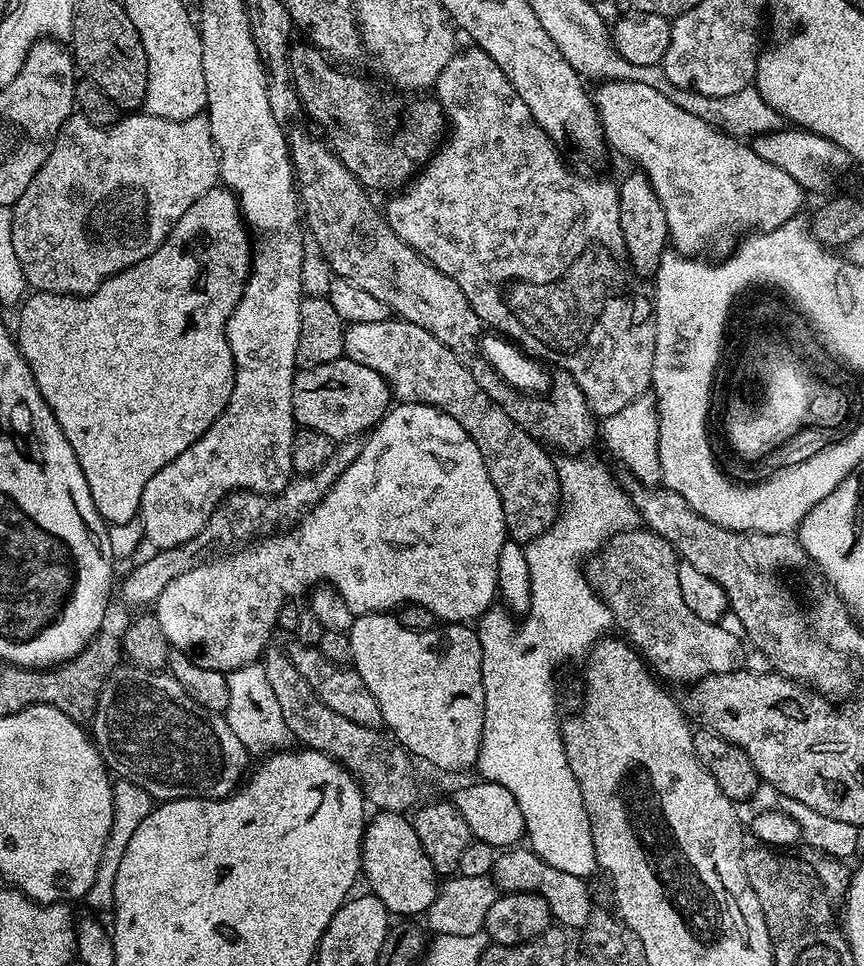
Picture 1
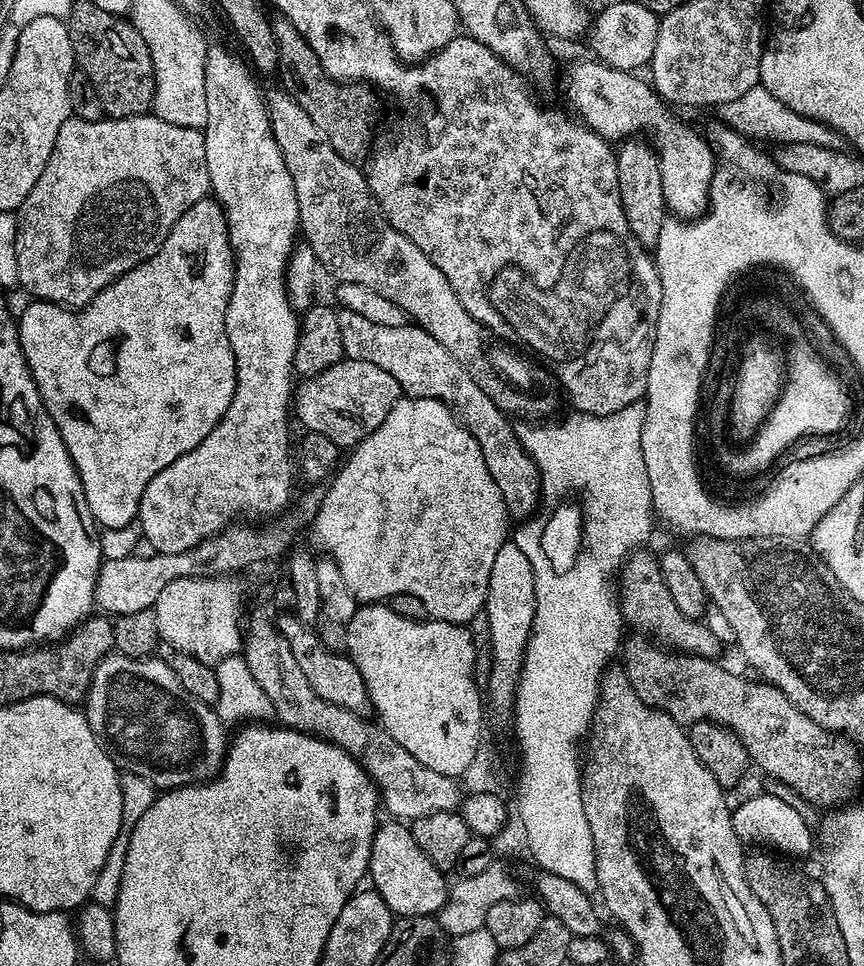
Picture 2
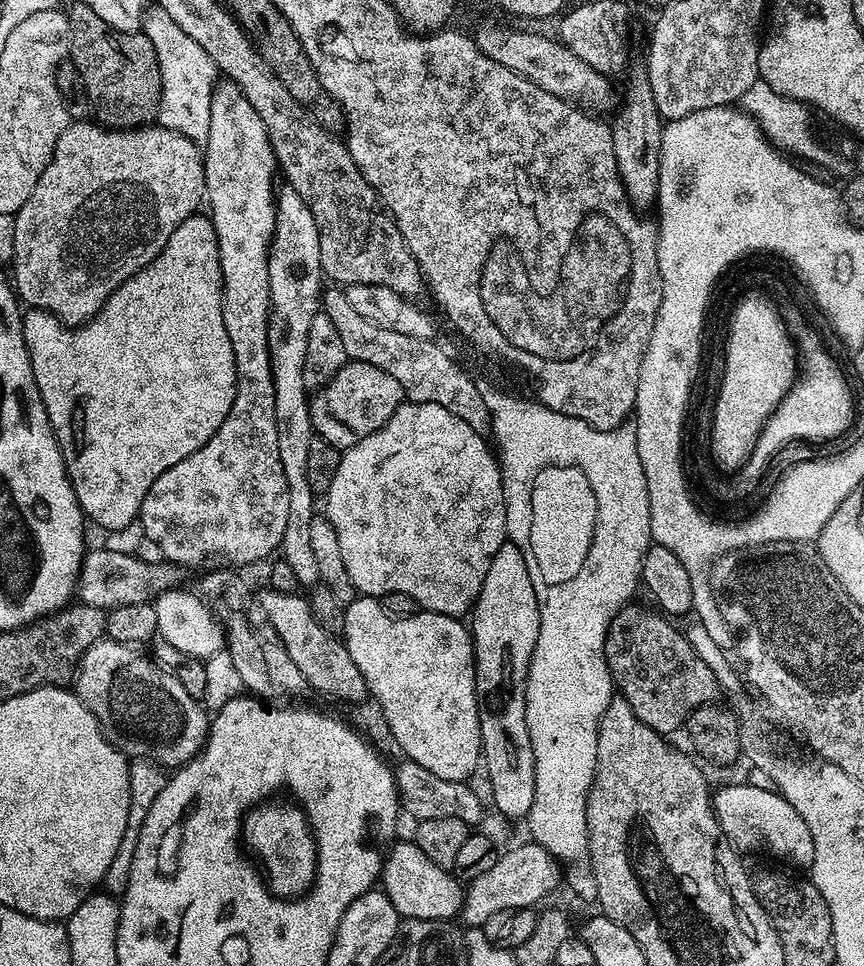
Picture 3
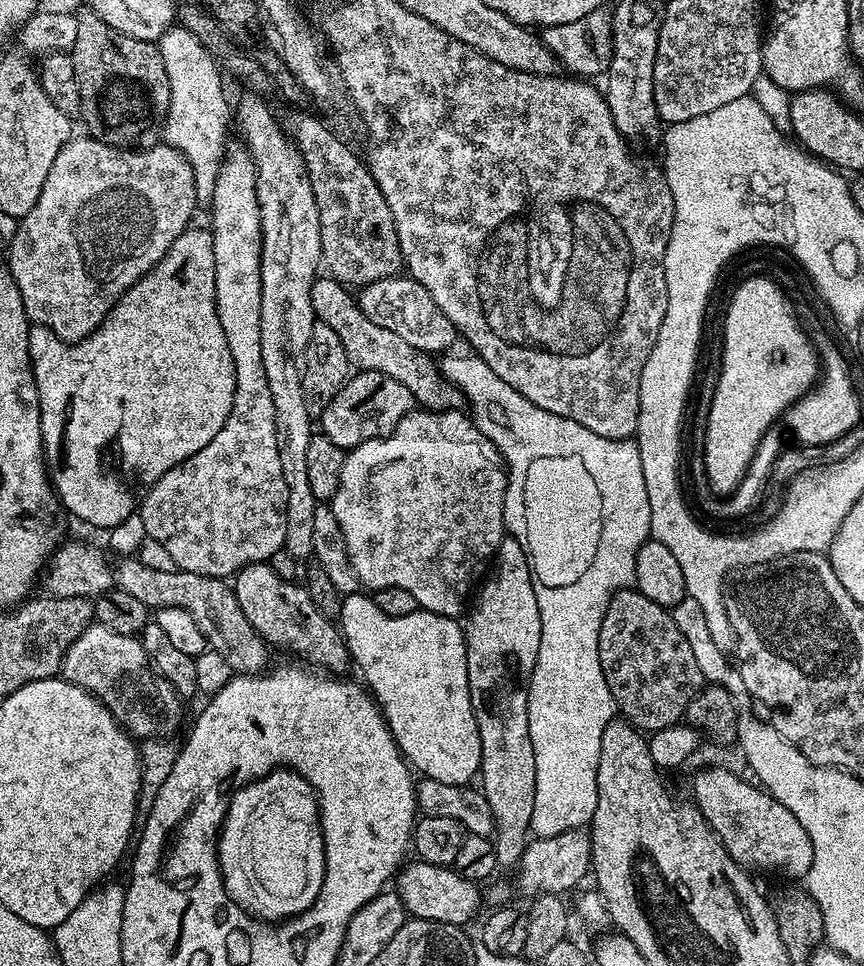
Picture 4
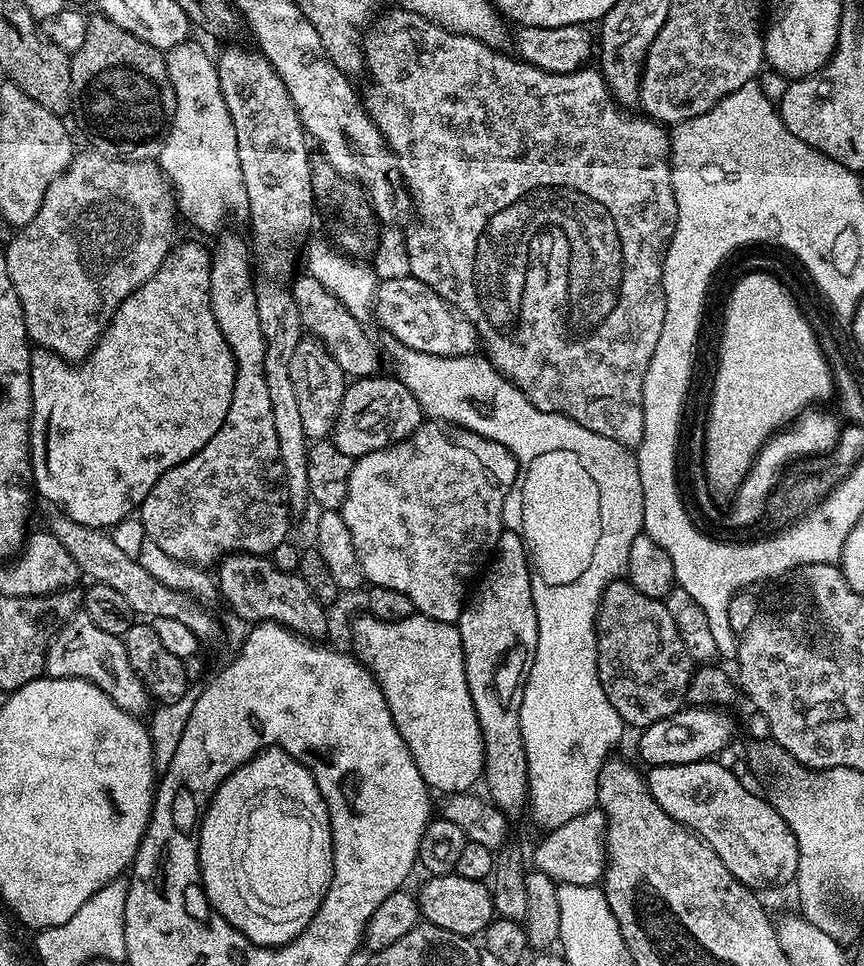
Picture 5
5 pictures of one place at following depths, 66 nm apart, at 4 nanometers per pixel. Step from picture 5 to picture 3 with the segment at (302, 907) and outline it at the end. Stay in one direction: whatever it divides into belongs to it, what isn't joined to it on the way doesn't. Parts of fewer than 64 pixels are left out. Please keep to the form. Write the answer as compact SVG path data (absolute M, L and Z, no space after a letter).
M261 803L245 816L242 840L247 851L249 848L260 859L259 867L269 892L281 898L299 898L312 887L312 879L316 877L316 837L299 804L272 803Z

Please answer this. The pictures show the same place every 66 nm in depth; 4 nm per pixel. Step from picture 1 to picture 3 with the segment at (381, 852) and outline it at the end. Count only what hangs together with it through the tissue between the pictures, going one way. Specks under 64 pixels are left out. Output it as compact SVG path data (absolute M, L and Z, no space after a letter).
M411 839L402 840L387 849L382 873L382 891L388 895L390 902L394 902L394 910L398 910L400 917L406 920L452 920L459 917L464 904L465 885L449 869L430 862L430 858L426 858L426 854L422 854L420 847Z

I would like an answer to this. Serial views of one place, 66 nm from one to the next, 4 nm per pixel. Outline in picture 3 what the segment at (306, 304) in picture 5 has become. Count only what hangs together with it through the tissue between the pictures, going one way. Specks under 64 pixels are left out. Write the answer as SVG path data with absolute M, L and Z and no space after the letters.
M336 286L323 293L322 310L330 318L330 322L334 322L338 335L342 338L342 346L346 346L349 360L378 366L378 370L398 378L405 397L411 403L446 406L450 414L462 418L475 432L484 434L489 431L488 411L486 402L482 402L480 384L472 381L448 357L447 350L436 345L435 339L409 338L395 330L382 330L382 326L374 326L374 322L366 322L366 318L361 318L350 306L350 302L346 302L343 291Z

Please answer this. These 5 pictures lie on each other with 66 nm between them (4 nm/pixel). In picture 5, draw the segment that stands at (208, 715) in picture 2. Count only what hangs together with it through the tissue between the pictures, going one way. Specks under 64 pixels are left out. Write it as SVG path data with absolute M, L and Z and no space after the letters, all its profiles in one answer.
M82 610L65 620L68 621L61 626L60 633L51 637L48 652L44 655L45 673L54 680L71 678L90 682L115 704L122 706L122 710L137 718L143 717L143 712L149 711L150 693L138 678L134 666L130 666L123 639L106 634L106 630L98 630L98 626L94 626L94 622Z

